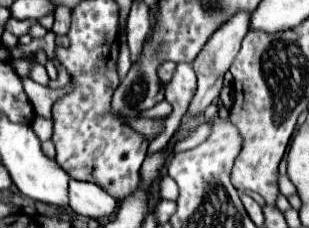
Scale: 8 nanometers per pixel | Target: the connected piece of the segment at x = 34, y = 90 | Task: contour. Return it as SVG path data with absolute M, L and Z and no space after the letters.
M22 77L22 83L24 83L24 89L26 89L26 95L28 99L32 101L34 105L34 111L36 115L44 117L44 119L50 119L52 117L52 105L58 97L62 97L58 91L60 89L50 89L50 87L44 87L36 81L32 81L30 77Z

